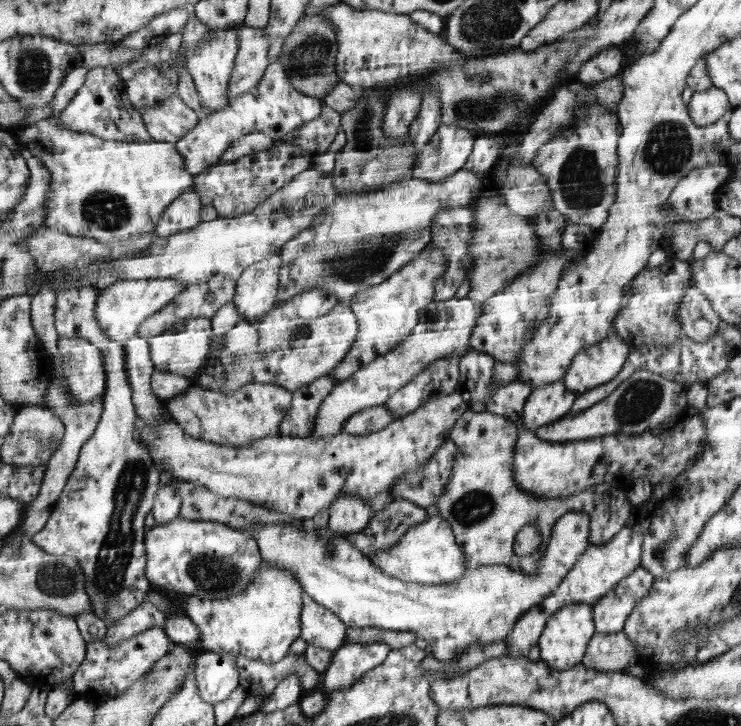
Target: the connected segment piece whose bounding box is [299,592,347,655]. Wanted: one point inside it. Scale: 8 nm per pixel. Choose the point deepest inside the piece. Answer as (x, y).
(319, 625)

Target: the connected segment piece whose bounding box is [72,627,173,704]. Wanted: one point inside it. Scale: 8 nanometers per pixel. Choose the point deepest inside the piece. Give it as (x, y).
(106, 672)

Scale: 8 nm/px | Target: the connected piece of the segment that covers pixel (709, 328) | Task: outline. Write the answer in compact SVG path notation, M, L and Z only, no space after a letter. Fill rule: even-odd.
M691 281L684 292L684 297L678 302L678 322L683 335L694 342L704 343L716 333L720 327L721 318L712 309L710 300Z

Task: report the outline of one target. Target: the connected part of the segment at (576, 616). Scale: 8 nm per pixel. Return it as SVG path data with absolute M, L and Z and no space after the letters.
M572 604L564 606L547 622L542 636L539 638L540 658L548 666L560 670L568 670L581 663L586 656L587 646L595 634L594 606L592 604Z

